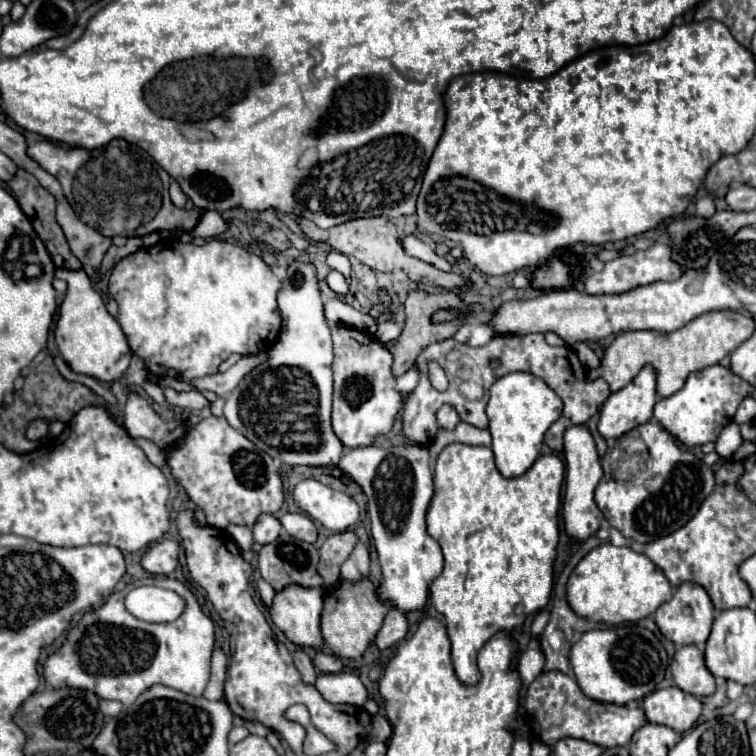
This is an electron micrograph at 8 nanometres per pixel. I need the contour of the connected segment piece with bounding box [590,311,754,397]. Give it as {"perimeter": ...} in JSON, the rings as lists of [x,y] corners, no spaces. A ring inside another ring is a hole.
{"perimeter":[[[708,311],[686,323],[684,327],[658,333],[658,331],[626,331],[620,333],[612,345],[604,351],[600,367],[590,371],[590,377],[602,377],[610,385],[610,391],[618,391],[628,385],[642,367],[652,365],[656,371],[658,397],[670,397],[682,389],[688,373],[720,363],[730,351],[754,333],[754,321],[738,311]]]}

